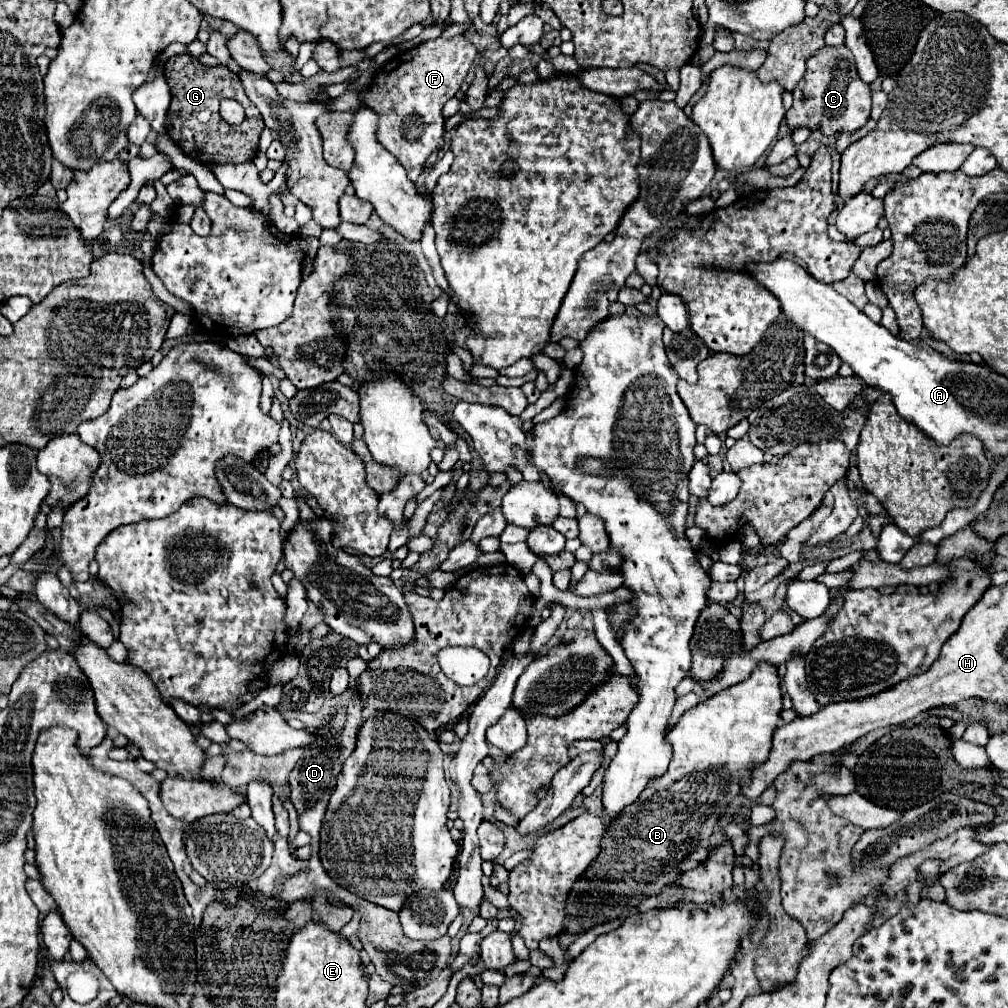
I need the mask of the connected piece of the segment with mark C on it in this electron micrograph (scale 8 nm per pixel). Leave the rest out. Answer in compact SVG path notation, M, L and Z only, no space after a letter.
M845 45L839 49L823 47L817 55L809 57L803 79L793 89L793 105L785 113L785 123L791 131L807 127L821 131L825 137L837 133L855 133L871 119L871 89L857 77L853 55Z

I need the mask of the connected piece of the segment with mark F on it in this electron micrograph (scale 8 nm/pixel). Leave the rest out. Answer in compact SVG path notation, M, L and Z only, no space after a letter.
M465 35L425 41L389 59L379 69L371 89L363 95L363 103L371 103L379 113L377 139L407 169L411 181L417 181L427 157L437 145L443 145L445 119L441 109L459 91L475 57L477 49Z

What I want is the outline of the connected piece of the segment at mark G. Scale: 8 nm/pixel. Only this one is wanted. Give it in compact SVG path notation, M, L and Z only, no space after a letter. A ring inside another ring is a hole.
M173 55L165 63L165 81L173 97L165 131L185 155L203 165L249 163L255 159L259 135L265 125L261 113L257 113L257 107L245 95L237 73L229 71L227 67L207 67L191 55ZM223 97L233 97L245 107L247 117L241 125L229 125L221 119L219 103Z

